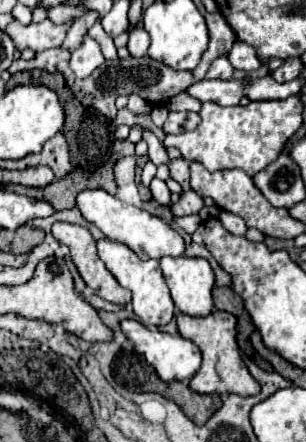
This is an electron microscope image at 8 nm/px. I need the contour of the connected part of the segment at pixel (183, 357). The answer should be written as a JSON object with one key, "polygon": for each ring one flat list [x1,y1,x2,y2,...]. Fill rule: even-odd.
{"polygon":[[124,320,122,332,136,346,136,352,144,354,148,364,154,366,154,370,158,372,158,376,164,382,174,382,174,380,188,382,196,374,196,370,200,370,200,362,202,362,200,348,194,342,182,338,180,334,172,336,172,334,166,334,166,332,160,332,160,330,150,330,144,324,140,324,138,320]]}

